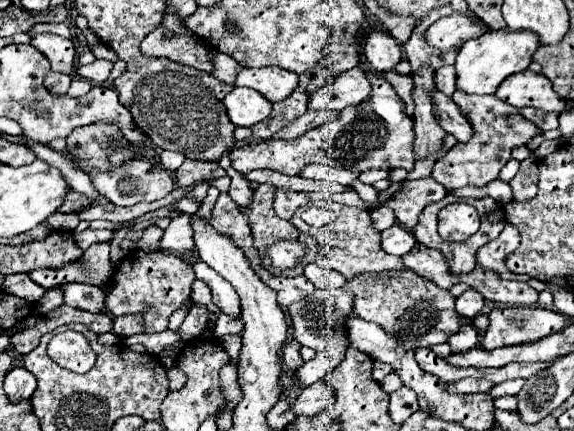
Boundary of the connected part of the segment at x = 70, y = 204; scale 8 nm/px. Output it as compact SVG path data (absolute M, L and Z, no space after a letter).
M72 191L72 193L68 193L68 197L66 197L64 205L60 207L60 211L62 211L62 213L78 213L78 211L82 211L84 207L90 207L90 205L94 205L94 199L86 197L86 195L82 195L82 193Z

